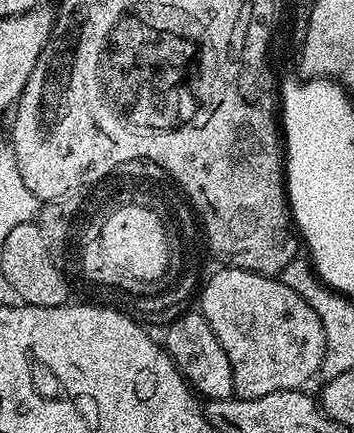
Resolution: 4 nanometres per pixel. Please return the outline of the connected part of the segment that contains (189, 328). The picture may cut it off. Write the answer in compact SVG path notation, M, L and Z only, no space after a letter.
M194 311L176 318L166 329L164 348L166 354L174 360L174 365L182 373L187 385L199 398L206 401L216 399L228 401L235 396L232 363L228 363L228 355L224 355L224 347L220 347L220 339L212 335L212 327L208 327L201 312Z

